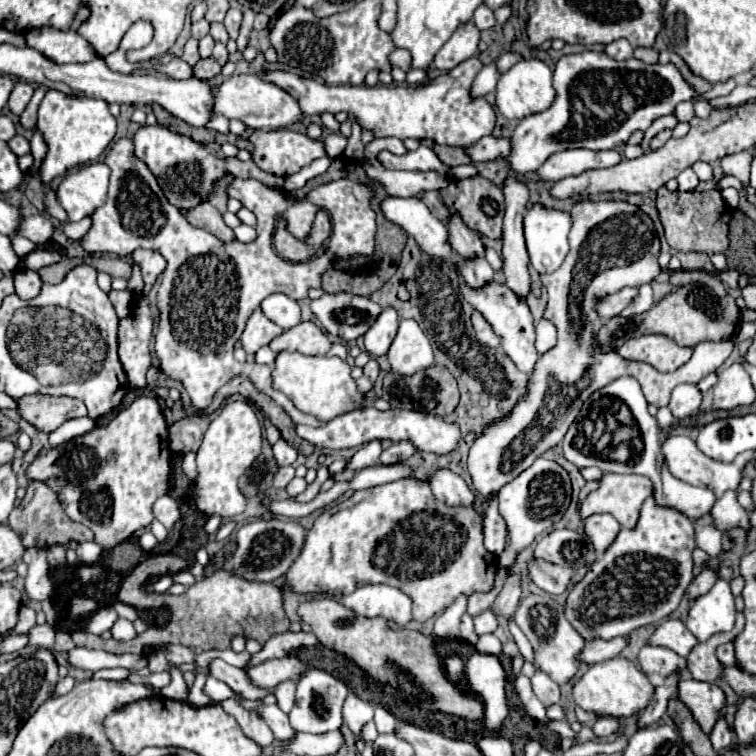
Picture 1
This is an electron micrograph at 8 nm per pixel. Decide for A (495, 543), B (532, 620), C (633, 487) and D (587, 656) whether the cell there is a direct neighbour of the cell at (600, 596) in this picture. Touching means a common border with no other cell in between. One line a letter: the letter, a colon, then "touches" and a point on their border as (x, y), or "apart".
A: apart
B: touches (572, 625)
C: touches (639, 514)
D: touches (605, 639)

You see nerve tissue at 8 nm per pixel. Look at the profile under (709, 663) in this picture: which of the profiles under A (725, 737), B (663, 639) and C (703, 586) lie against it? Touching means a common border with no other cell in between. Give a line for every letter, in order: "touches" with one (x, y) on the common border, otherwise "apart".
A: apart
B: touches (692, 649)
C: apart

